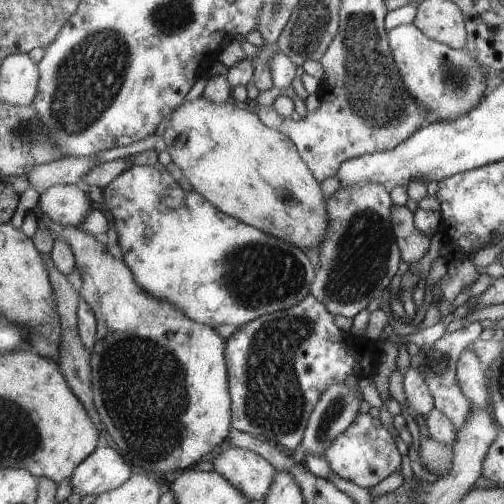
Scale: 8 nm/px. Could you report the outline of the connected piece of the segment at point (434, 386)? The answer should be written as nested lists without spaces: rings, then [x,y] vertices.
[[[472,322],[469,326],[460,328],[452,333],[444,333],[432,345],[426,345],[422,350],[414,350],[412,353],[410,366],[422,373],[424,382],[426,382],[426,386],[428,386],[428,390],[434,400],[436,410],[444,414],[444,416],[448,416],[457,429],[462,428],[462,424],[466,424],[466,420],[470,416],[468,412],[473,406],[473,402],[470,402],[470,399],[466,398],[464,392],[460,390],[460,385],[456,378],[457,362],[464,349],[470,347],[474,340],[480,339],[480,333],[484,327],[485,324],[483,323]]]

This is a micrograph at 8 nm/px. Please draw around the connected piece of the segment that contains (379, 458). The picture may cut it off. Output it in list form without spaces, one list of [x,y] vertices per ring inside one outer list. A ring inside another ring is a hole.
[[[358,413],[358,416],[334,438],[334,442],[322,454],[332,472],[338,474],[340,478],[368,489],[381,483],[390,474],[400,472],[402,466],[402,456],[394,444],[394,438],[380,424],[380,420],[372,418],[370,413]]]

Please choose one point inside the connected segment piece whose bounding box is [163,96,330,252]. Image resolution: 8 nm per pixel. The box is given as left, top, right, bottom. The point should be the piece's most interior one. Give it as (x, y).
(250, 172)

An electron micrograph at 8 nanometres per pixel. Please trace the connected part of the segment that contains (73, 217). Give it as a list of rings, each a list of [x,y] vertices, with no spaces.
[[[56,184],[41,191],[38,206],[42,216],[66,226],[80,226],[86,214],[93,209],[86,189],[70,184]]]

